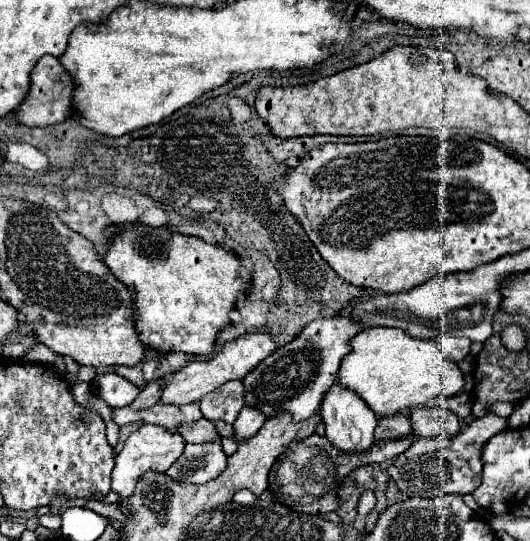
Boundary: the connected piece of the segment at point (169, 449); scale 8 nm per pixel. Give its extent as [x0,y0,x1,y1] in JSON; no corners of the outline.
[111,424,185,498]

